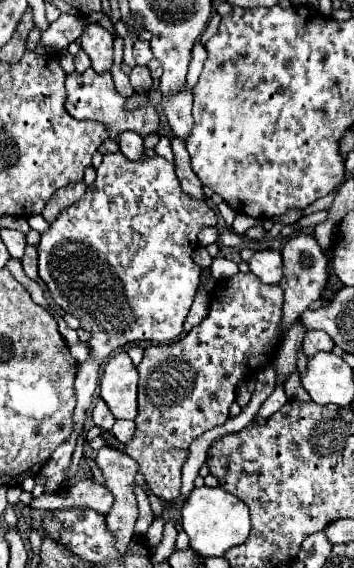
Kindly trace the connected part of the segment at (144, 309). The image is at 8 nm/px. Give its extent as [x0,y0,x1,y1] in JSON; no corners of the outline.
[39,153,217,493]

